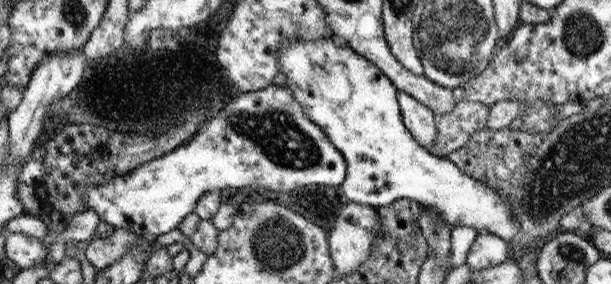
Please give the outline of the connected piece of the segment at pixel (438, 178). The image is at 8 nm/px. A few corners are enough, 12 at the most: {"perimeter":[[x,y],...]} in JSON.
{"perimeter":[[330,36],[279,72],[344,158],[345,198],[407,198],[509,243],[504,198],[427,152],[398,88]]}

